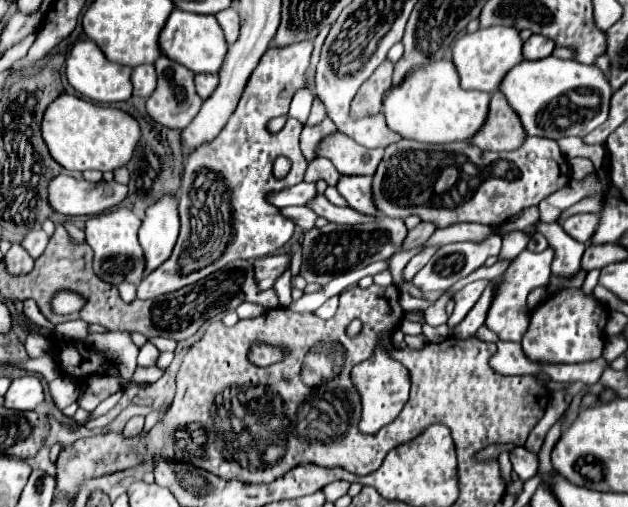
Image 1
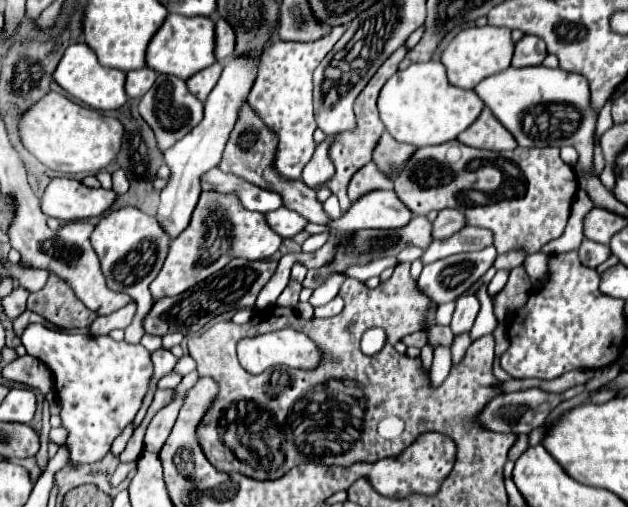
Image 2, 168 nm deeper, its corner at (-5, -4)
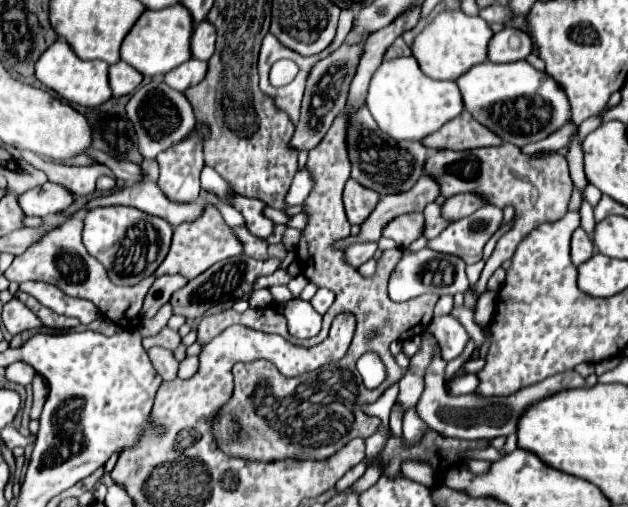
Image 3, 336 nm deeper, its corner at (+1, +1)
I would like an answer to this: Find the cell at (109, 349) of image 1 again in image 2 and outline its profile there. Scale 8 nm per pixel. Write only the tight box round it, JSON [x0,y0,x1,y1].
[92,207,168,345]

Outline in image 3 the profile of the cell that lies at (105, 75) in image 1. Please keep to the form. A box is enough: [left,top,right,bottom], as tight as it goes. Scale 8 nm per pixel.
[34,40,112,108]

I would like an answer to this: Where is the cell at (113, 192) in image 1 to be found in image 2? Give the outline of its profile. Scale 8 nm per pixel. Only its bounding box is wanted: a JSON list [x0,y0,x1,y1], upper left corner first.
[40,177,118,221]

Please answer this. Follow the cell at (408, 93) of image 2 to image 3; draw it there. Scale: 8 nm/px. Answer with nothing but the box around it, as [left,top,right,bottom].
[366,56,464,140]

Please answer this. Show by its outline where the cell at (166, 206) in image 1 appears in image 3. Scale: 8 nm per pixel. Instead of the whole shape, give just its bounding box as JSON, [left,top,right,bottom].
[158,136,205,202]

